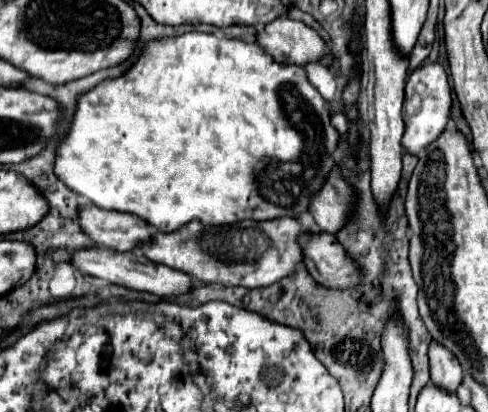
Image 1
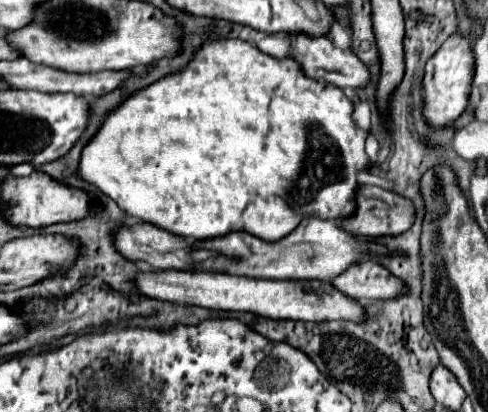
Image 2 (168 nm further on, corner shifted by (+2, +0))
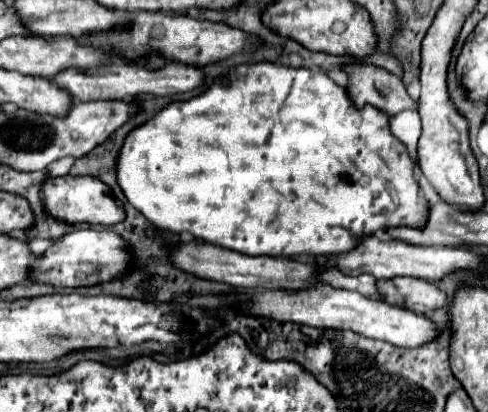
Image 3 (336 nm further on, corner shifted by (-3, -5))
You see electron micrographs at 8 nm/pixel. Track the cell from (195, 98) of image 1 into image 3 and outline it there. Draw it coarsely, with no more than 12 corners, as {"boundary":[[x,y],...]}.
{"boundary":[[241,63],[115,157],[153,225],[247,255],[423,227],[387,115]]}

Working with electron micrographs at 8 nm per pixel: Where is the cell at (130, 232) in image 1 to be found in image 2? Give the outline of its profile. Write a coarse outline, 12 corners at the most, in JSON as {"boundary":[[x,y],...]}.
{"boundary":[[154,224],[114,234],[140,270],[194,270],[216,256]]}

